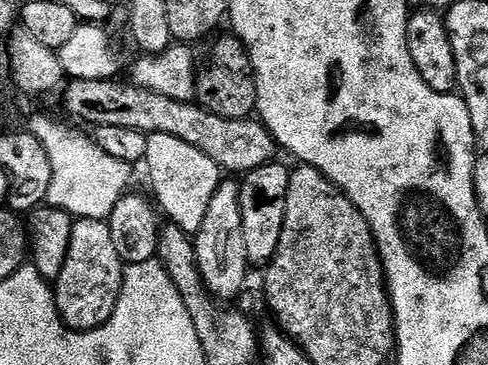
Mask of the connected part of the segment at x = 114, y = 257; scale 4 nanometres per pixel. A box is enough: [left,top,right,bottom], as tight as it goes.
[54,219,125,331]

